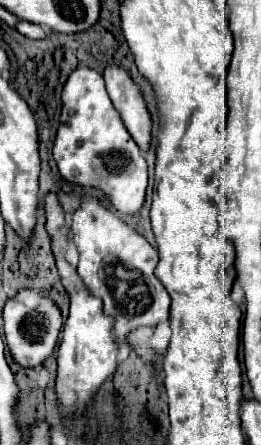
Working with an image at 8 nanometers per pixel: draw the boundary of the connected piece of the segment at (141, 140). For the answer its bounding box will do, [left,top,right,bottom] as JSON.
[104,67,150,151]

